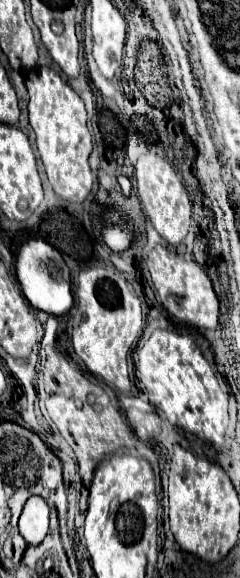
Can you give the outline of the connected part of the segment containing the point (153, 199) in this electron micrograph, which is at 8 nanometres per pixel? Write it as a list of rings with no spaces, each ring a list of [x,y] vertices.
[[[143,154],[135,162],[135,178],[137,178],[141,206],[149,216],[149,220],[153,222],[155,230],[169,244],[179,244],[187,236],[191,226],[191,200],[173,166],[157,154]]]

